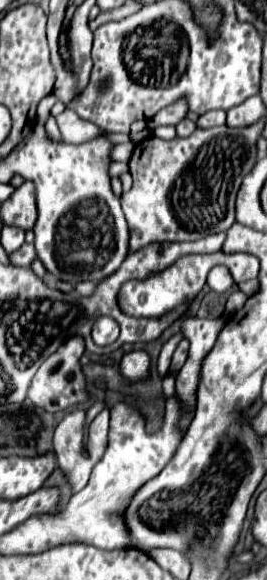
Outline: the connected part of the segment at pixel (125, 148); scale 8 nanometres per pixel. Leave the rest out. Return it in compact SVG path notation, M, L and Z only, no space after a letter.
M131 141L113 145L113 147L111 147L111 153L109 153L109 159L111 159L111 161L123 161L123 163L127 163L129 157L131 157L131 153L133 153L133 147L135 147L135 145L133 145Z

